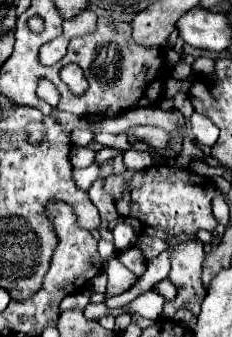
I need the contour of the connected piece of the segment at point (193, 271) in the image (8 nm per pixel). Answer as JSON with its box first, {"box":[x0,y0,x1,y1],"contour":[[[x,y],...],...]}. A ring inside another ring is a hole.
{"box":[163,240,207,319],"contour":[[[189,240],[171,248],[171,272],[169,280],[177,288],[177,298],[166,301],[163,317],[172,319],[181,306],[187,306],[195,316],[203,296],[207,294],[201,284],[201,264],[203,264],[203,244],[199,240]]]}

